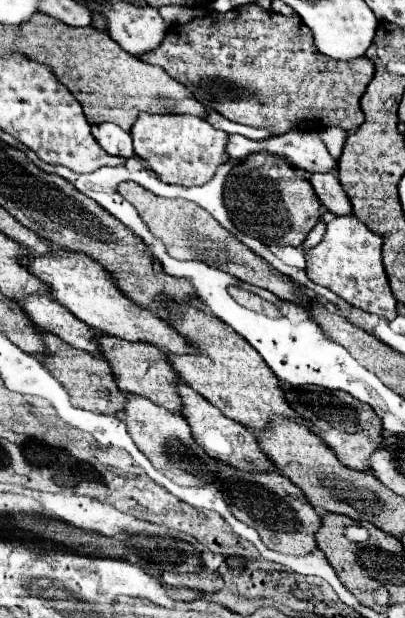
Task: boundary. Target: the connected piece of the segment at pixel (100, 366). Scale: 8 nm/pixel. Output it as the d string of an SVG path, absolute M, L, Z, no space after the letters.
M44 333L44 339L46 339L46 349L50 353L46 357L48 371L68 389L72 401L78 407L88 409L92 413L100 413L100 415L116 415L116 413L124 411L124 405L126 405L124 397L126 395L124 395L124 391L118 389L114 373L112 373L106 359L96 357L92 353L84 353L72 345L64 343L56 335L50 335L50 333Z

